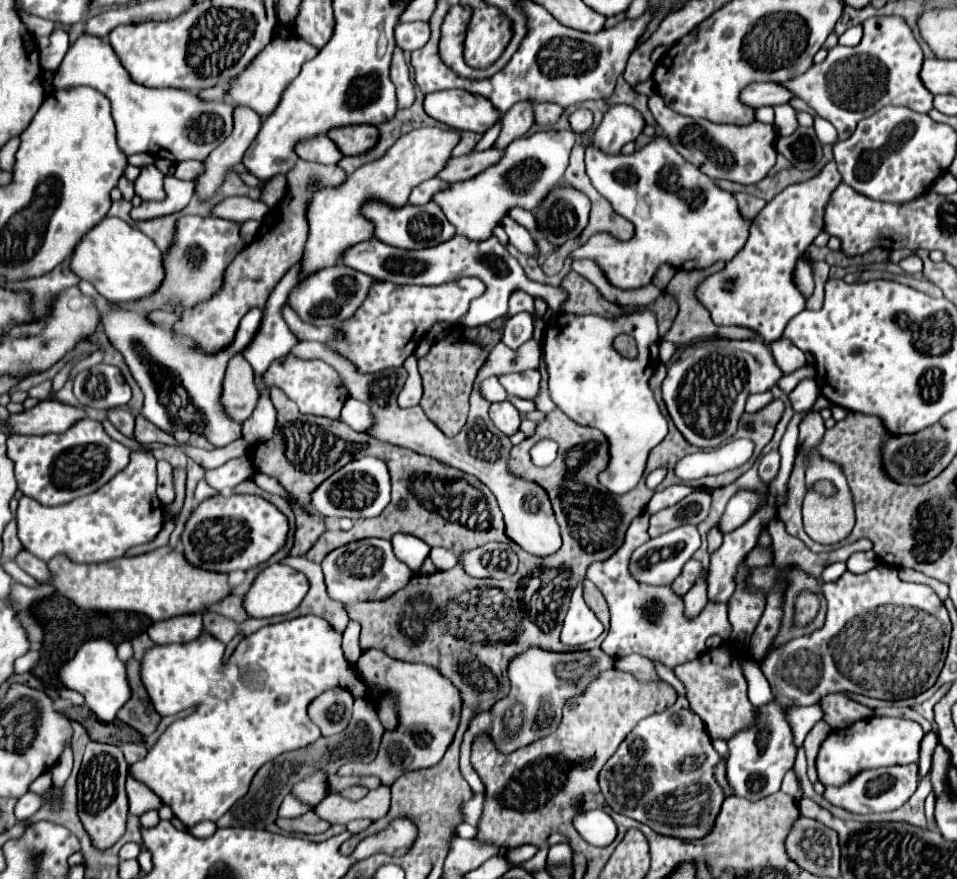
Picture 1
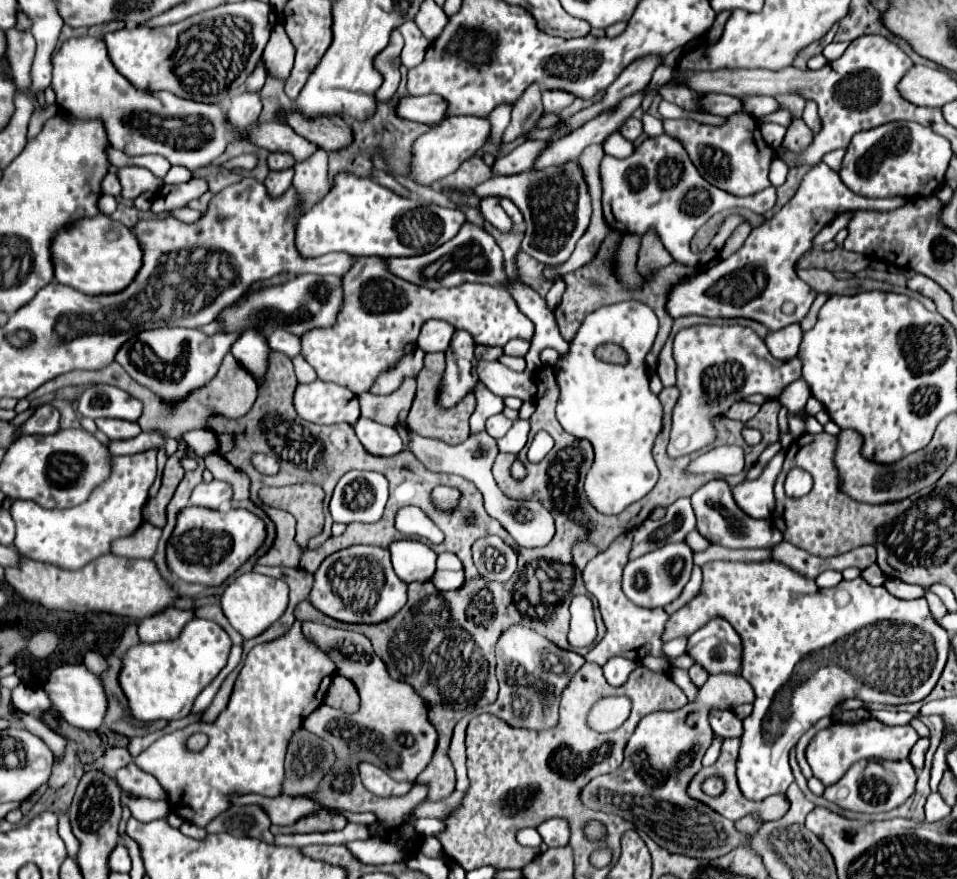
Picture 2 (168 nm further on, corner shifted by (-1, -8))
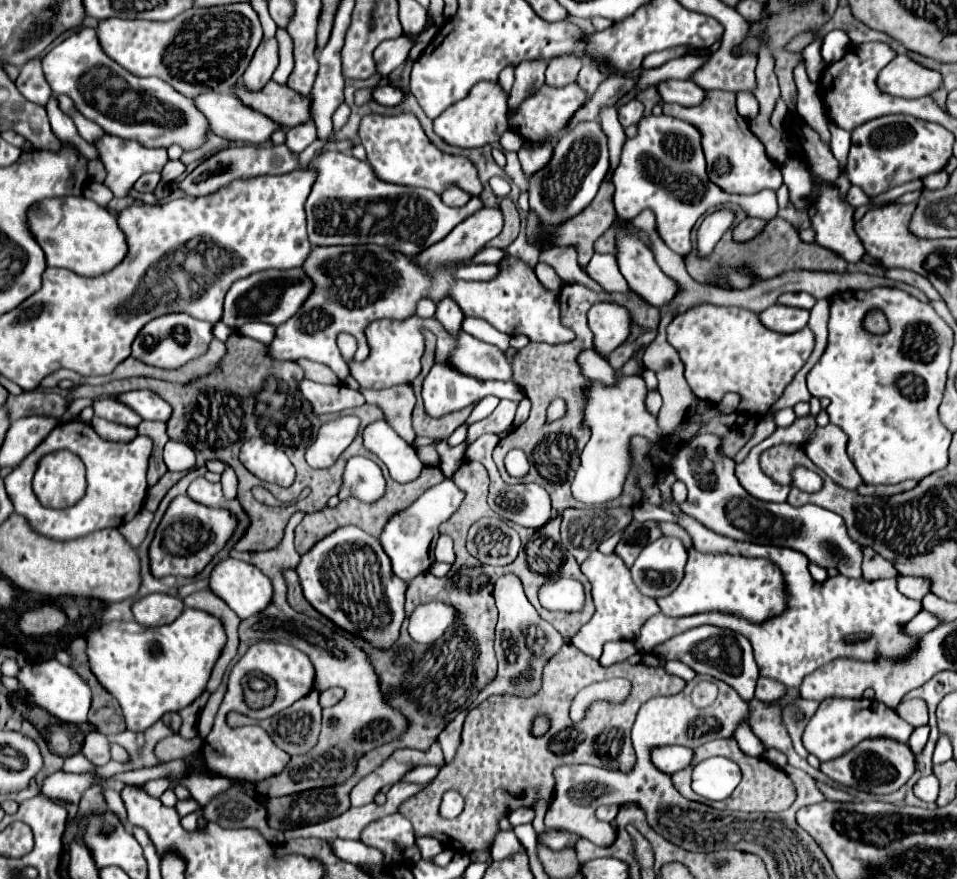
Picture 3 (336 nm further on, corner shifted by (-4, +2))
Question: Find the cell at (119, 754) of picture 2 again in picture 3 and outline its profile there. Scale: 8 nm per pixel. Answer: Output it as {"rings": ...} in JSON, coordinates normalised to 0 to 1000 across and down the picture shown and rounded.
{"rings":[[[97,832],[97,834],[89,836],[89,845],[87,845],[87,850],[85,850],[85,857],[87,857],[97,870],[106,873],[106,870],[110,870],[110,868],[116,863],[116,859],[114,859],[114,841],[112,841],[110,836]]]}

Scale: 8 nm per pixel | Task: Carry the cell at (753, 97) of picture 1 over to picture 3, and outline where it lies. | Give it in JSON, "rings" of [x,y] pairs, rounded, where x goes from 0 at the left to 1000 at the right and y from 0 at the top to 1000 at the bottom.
{"rings":[[[697,90],[684,97],[691,113],[695,117],[710,117],[710,119],[730,119],[737,110],[737,104],[726,97],[724,92],[707,92],[707,90]]]}

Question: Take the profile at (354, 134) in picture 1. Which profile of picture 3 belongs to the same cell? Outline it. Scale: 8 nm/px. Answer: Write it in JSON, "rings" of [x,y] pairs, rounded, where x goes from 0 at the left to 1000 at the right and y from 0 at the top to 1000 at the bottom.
{"rings":[[[281,92],[273,104],[260,104],[258,99],[254,99],[254,94],[248,94],[243,106],[254,119],[300,147],[325,135],[323,110],[308,106],[300,97]]]}

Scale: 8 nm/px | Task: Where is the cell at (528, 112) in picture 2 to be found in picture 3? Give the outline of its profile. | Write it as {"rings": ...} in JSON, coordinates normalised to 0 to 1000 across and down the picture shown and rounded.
{"rings":[[[559,67],[559,69],[544,69],[538,78],[538,94],[532,108],[532,124],[538,124],[542,115],[559,106],[567,94],[569,94],[569,78],[572,69],[569,67]]]}

